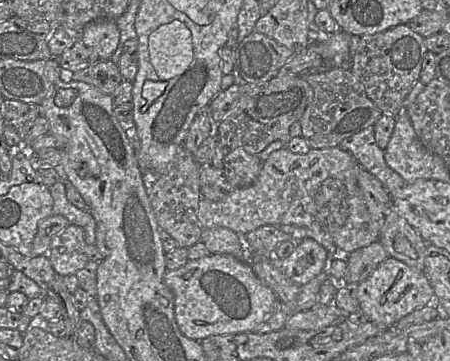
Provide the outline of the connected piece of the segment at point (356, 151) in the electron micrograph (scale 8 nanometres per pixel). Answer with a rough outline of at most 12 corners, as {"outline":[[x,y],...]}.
{"outline":[[374,127],[339,147],[376,177],[390,195],[405,180],[387,165]]}

